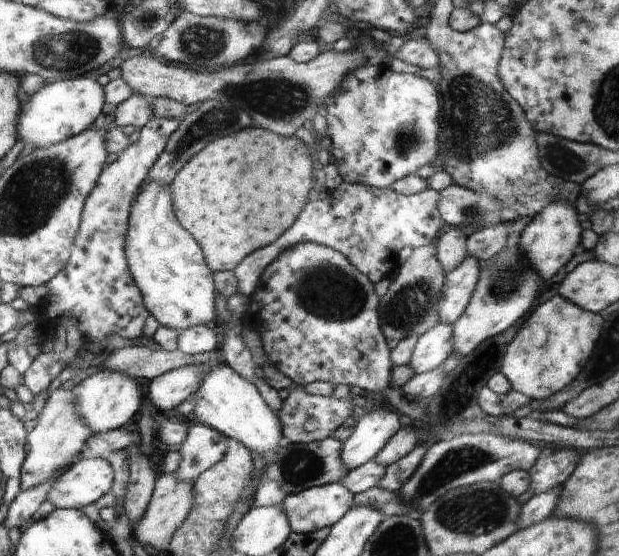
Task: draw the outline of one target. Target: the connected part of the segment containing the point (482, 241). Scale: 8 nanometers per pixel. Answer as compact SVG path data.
M506 222L496 224L478 231L468 231L467 255L478 262L488 262L492 256L499 254L508 243Z

